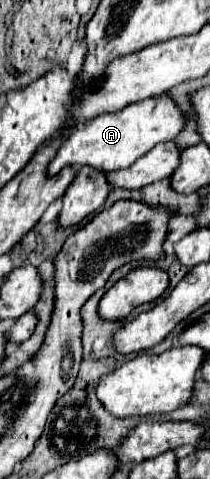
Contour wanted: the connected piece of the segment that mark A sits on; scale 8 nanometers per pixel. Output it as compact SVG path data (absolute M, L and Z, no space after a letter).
M169 95L149 97L143 101L131 103L129 107L115 113L101 113L93 117L89 123L69 133L69 137L57 151L47 171L49 175L55 175L65 165L91 165L107 173L129 167L131 163L135 163L135 159L139 159L139 155L147 153L153 145L175 139L185 127L185 123L187 123L185 113Z

